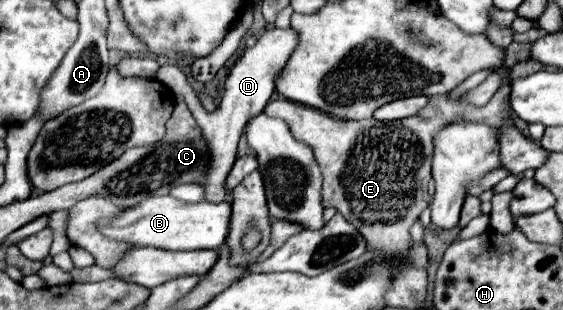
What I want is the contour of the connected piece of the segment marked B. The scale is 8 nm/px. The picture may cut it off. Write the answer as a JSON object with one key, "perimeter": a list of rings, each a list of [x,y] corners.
{"perimeter":[[[160,196],[160,198],[148,198],[144,200],[144,204],[124,210],[116,220],[102,220],[100,232],[108,238],[116,238],[134,246],[154,246],[166,250],[220,248],[228,236],[230,216],[232,216],[232,206],[228,202],[186,204],[172,196]]]}

